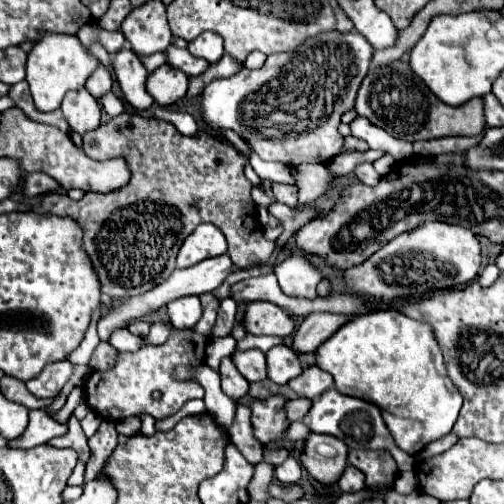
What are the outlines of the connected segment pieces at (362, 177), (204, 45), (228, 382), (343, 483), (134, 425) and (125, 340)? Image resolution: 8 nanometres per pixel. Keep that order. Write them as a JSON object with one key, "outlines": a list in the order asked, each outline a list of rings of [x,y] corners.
{"outlines":[[[[359,163],[359,165],[355,165],[353,173],[355,173],[355,177],[357,177],[361,183],[365,183],[365,185],[377,185],[377,183],[379,183],[379,175],[377,175],[377,171],[373,169],[371,163]]],[[[205,31],[205,35],[199,35],[193,43],[187,47],[195,57],[205,59],[207,63],[217,63],[223,57],[223,39],[217,33]]],[[[231,357],[221,359],[221,367],[219,367],[219,375],[221,375],[221,387],[225,391],[225,395],[229,395],[231,399],[243,399],[249,391],[249,381],[237,371],[237,367],[233,365]]],[[[347,465],[347,469],[343,471],[343,475],[339,477],[337,485],[341,487],[343,493],[357,493],[357,491],[365,489],[365,477],[353,465]]],[[[131,416],[124,420],[116,422],[116,430],[118,434],[131,436],[140,431],[141,421],[138,416]]],[[[115,331],[113,333],[113,339],[111,339],[111,345],[117,349],[117,351],[137,351],[139,349],[139,337],[131,335],[129,331]]]]}

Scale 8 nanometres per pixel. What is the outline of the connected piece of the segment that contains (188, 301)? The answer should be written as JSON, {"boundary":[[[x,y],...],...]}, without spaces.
{"boundary":[[[185,297],[185,299],[175,299],[167,307],[169,319],[177,329],[191,329],[197,325],[201,319],[201,303],[199,297]]]}

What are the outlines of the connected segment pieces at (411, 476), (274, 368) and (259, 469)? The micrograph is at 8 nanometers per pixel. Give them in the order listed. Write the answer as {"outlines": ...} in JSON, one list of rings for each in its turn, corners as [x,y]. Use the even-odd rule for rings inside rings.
{"outlines":[[[[399,473],[397,481],[395,481],[395,491],[403,493],[403,495],[409,495],[415,489],[417,489],[417,477],[415,477],[415,473]]],[[[279,345],[267,351],[267,377],[273,383],[285,385],[291,379],[299,377],[301,373],[303,373],[303,367],[299,357],[287,345]]],[[[264,460],[255,466],[253,477],[248,485],[251,500],[266,501],[270,498],[267,488],[273,480],[273,472],[274,468]]]]}

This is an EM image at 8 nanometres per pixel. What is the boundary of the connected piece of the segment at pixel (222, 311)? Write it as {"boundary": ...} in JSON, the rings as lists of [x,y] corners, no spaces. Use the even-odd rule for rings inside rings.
{"boundary":[[[223,299],[217,313],[217,323],[213,327],[213,335],[227,337],[235,325],[235,315],[237,315],[237,303],[233,299]]]}

